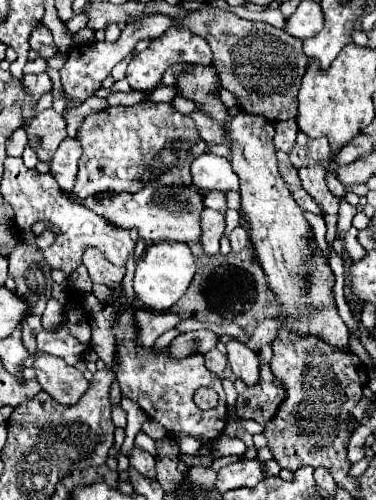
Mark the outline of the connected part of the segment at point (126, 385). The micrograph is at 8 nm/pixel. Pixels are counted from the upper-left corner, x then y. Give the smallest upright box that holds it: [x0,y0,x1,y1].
[115,310,227,444]

